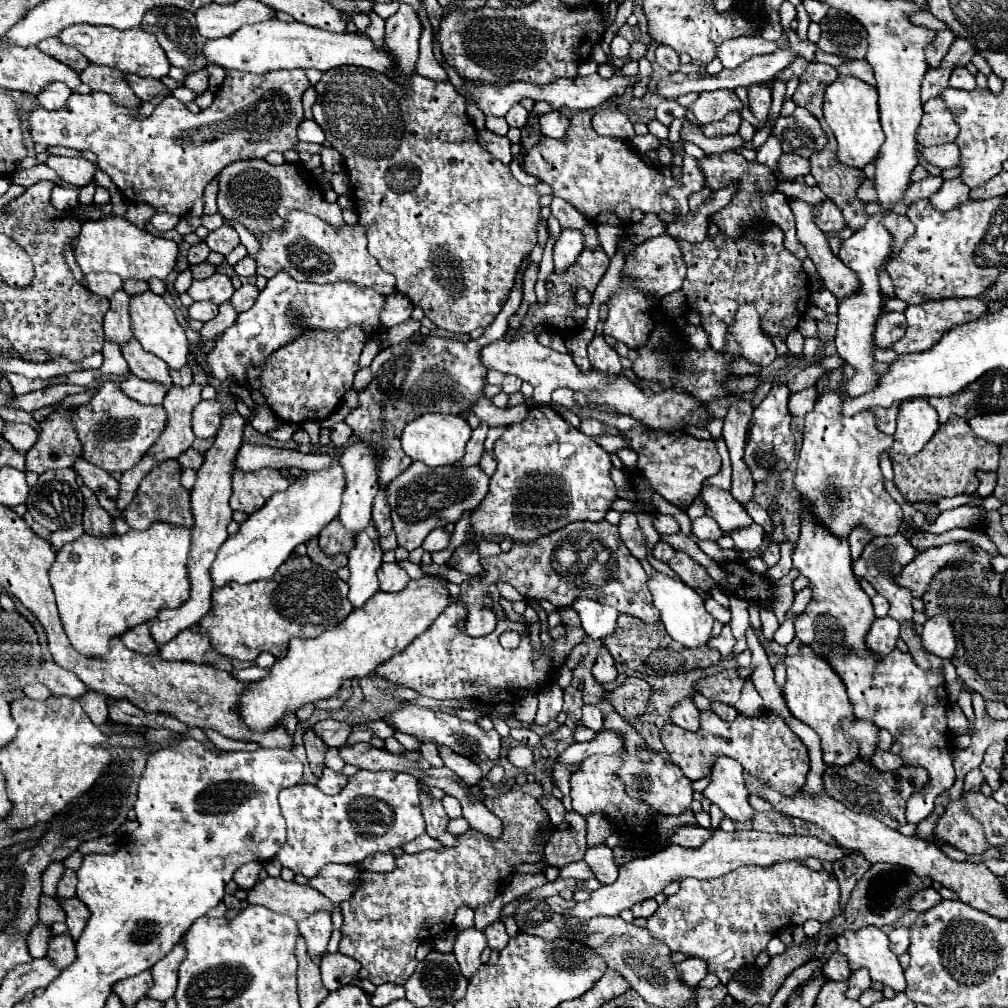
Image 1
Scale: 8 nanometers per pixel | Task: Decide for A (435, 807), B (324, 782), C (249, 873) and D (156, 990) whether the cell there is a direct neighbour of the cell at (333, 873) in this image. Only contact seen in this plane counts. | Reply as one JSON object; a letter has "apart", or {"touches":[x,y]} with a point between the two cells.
{"A":"apart","B":"apart","C":"apart","D":"apart"}

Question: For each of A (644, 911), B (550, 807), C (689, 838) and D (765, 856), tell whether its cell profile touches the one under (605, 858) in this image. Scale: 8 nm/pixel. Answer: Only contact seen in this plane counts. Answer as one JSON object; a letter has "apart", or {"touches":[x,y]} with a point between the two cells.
{"A":"apart","B":"apart","C":"apart","D":{"touches":[615,879]}}

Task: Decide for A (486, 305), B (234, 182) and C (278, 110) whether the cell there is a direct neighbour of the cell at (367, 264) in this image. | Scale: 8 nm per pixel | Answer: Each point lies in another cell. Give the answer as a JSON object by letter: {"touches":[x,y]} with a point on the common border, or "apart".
{"A":{"touches":[374,257]},"B":{"touches":[308,213]},"C":"apart"}

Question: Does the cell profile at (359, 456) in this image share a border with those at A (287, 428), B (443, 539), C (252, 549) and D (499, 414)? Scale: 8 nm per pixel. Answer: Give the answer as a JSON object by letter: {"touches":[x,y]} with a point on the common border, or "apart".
{"A":"apart","B":"apart","C":{"touches":[343,487]},"D":"apart"}

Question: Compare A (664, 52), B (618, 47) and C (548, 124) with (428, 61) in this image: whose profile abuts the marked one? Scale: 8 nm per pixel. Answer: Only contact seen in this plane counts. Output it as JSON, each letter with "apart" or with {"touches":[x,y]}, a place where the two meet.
{"A":"apart","B":"apart","C":"apart"}

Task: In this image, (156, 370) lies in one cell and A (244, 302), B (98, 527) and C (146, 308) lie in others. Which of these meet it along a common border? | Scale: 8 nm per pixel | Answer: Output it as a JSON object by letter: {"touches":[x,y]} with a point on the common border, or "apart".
{"A":"apart","B":"apart","C":{"touches":[152,353]}}

